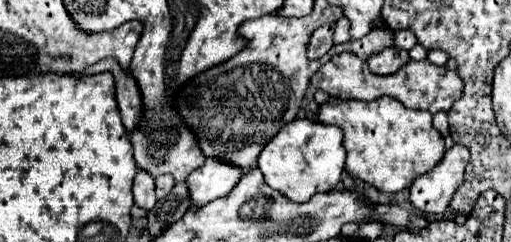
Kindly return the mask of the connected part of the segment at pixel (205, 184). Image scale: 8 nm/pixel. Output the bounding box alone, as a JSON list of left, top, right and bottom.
[186,157,242,205]

